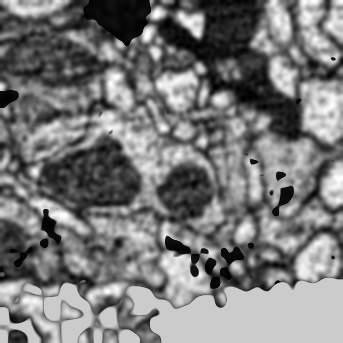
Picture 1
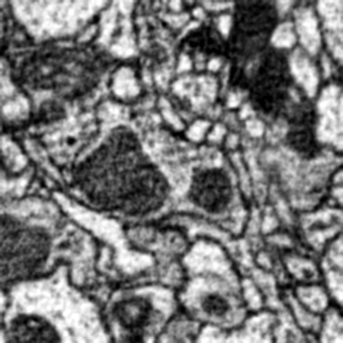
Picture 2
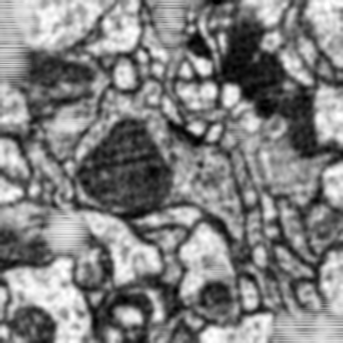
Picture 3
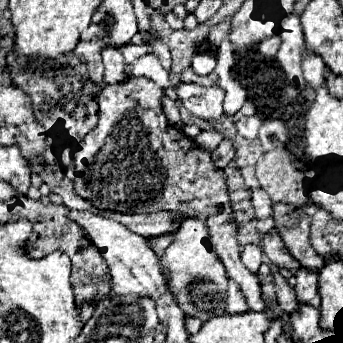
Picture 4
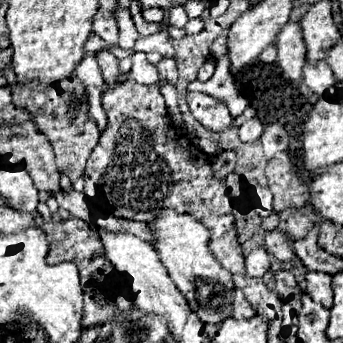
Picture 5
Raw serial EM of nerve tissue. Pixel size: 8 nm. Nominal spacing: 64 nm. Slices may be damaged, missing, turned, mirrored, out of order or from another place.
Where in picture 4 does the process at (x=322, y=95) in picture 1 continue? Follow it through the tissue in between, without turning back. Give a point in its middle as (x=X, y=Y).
(x=335, y=129)

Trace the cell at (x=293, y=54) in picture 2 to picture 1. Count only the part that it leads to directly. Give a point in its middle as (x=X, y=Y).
(x=282, y=73)

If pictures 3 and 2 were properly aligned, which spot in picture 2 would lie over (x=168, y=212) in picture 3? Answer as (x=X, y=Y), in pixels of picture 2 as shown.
(x=164, y=219)

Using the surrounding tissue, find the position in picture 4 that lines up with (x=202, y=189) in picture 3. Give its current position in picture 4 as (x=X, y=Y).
(x=198, y=196)

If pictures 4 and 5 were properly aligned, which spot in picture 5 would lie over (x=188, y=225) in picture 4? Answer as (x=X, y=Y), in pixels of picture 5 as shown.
(x=198, y=232)

